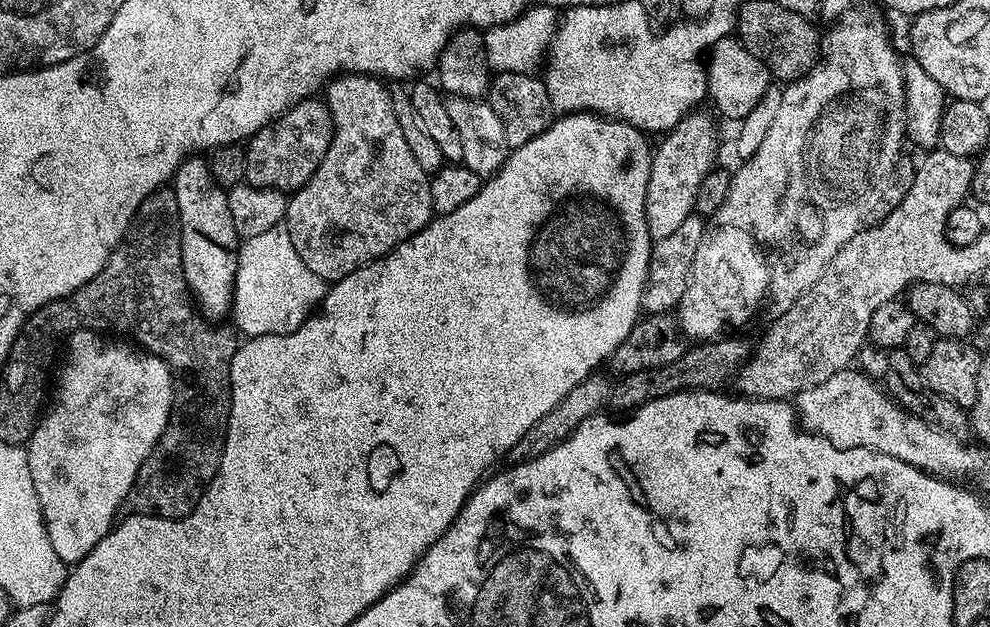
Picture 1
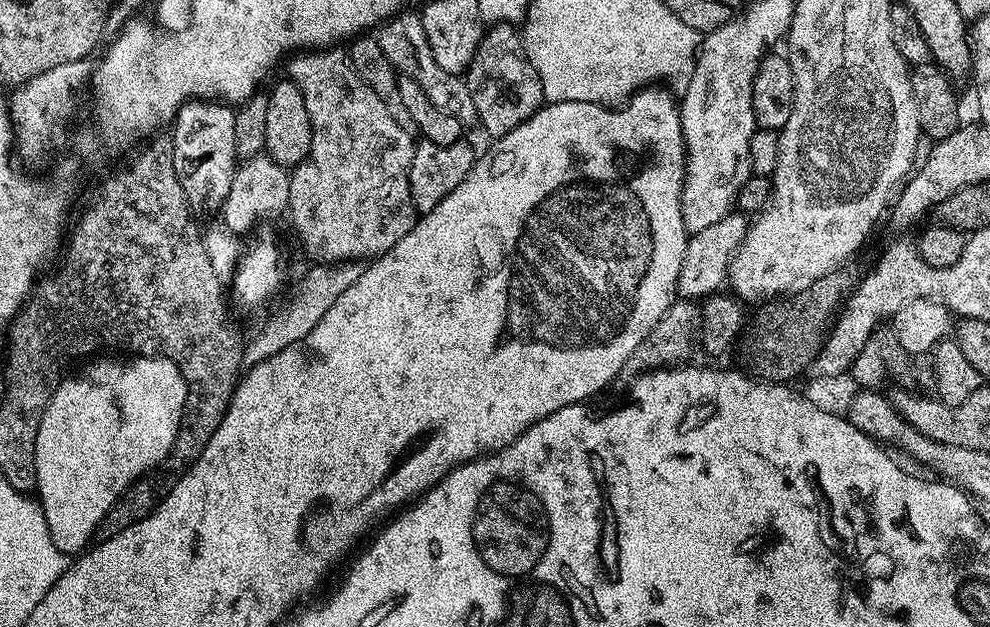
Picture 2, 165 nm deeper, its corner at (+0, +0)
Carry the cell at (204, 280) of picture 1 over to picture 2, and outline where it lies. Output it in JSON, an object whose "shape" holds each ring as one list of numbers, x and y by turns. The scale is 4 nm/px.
{"shape":[[193,98,180,107,174,123,170,128,172,149,174,150,174,174,178,178,182,190,186,194,186,202,197,217,208,216,211,212,219,213,226,202,226,194,230,194,230,182,234,182,234,174,238,167,238,157,234,150,234,118,235,111,227,103,219,99,202,100]]}

